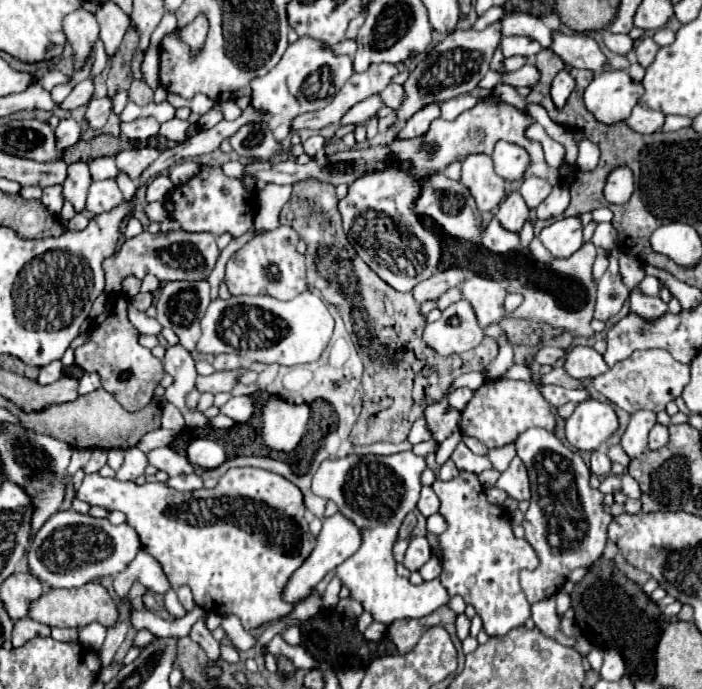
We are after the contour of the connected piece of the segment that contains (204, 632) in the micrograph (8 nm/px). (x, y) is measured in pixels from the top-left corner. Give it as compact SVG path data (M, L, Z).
M197 622L195 624L195 628L191 628L191 640L195 640L205 652L207 652L207 656L211 658L211 660L217 660L219 658L219 644L217 644L217 640L213 638L213 634L205 628L205 624L203 622Z

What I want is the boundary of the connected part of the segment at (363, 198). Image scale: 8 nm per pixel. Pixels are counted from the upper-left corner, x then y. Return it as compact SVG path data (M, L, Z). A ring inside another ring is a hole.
M505 102L479 104L463 112L453 122L447 122L443 118L433 120L429 130L423 136L409 138L409 140L401 140L401 138L391 140L387 144L389 168L369 170L369 174L363 174L361 178L357 178L357 182L351 182L347 196L341 198L337 206L343 218L345 236L349 244L355 248L355 252L359 254L359 258L383 282L387 282L399 292L411 292L413 286L433 276L439 264L441 246L439 246L439 240L429 230L425 228L421 230L421 224L413 210L417 198L421 196L421 186L425 186L427 178L431 178L437 172L443 172L451 162L463 160L467 154L493 154L493 146L499 140L507 140L507 142L523 146L531 154L531 160L533 160L531 174L541 176L549 184L555 186L559 182L559 170L547 166L543 158L541 142L529 140L525 136L525 130L531 124L533 124L533 118L529 114L521 114L511 104L505 104ZM401 232L413 240L401 240L405 238ZM407 242L409 242L409 252L395 252L395 250L403 250Z

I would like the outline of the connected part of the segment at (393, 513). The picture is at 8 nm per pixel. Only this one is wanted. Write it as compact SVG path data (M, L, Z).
M399 452L393 456L347 454L335 460L323 460L313 476L313 492L325 500L335 502L337 510L349 518L363 536L361 548L337 566L337 576L351 592L351 598L363 604L371 616L389 626L399 618L423 618L449 602L447 590L439 580L411 585L407 578L395 572L393 546L403 518L415 510L419 500L419 476L425 470L425 458L413 452Z

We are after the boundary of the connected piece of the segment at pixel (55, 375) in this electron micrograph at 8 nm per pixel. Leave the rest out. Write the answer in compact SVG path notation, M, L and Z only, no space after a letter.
M57 360L57 362L51 362L49 366L41 368L41 374L39 374L37 382L39 384L51 384L51 382L59 380L61 376L63 376L63 364L61 364L61 360Z

